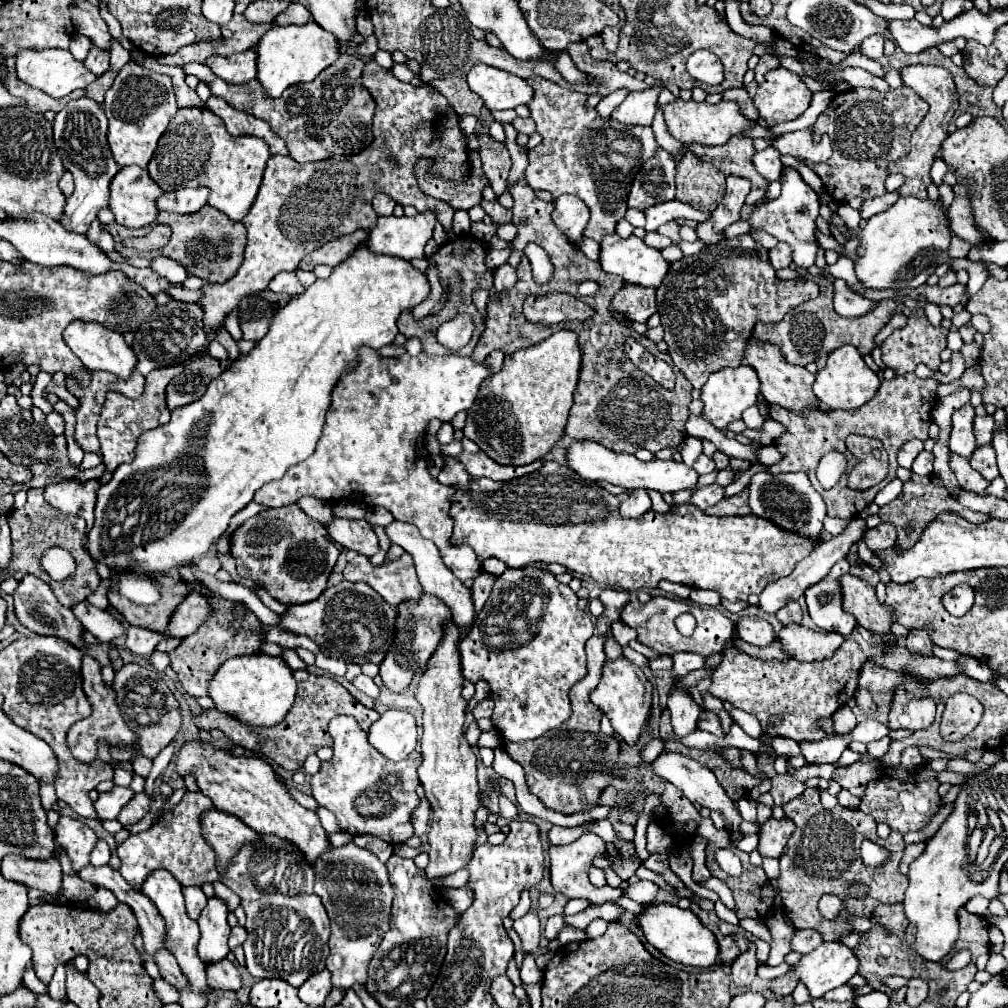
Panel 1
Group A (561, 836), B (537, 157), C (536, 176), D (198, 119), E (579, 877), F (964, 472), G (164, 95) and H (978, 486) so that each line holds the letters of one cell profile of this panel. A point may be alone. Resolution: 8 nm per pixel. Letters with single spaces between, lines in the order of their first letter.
A
B C
D
E
F H
G

